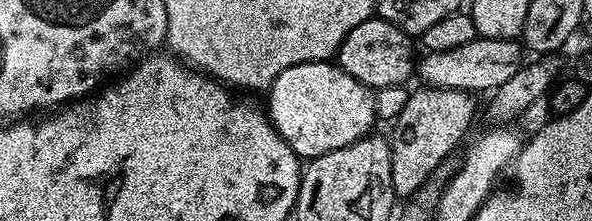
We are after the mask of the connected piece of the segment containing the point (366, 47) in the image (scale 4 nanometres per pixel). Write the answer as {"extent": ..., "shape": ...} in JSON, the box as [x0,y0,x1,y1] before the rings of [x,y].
{"extent":[335,16,415,91],"shape":[[[374,16],[347,32],[343,44],[336,52],[335,62],[343,68],[343,72],[355,76],[355,80],[359,80],[372,91],[404,86],[410,81],[408,78],[412,79],[415,74],[413,42],[414,39],[395,28],[395,24]]]}

